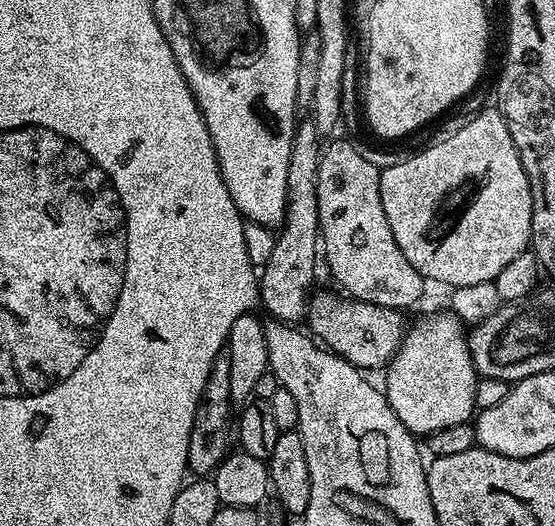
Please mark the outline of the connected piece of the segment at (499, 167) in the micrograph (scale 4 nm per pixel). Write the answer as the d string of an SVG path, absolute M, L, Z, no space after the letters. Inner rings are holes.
M491 108L492 110L484 110L481 114L476 114L469 120L462 128L458 128L458 136L454 136L449 133L445 136L441 142L436 142L429 148L425 154L416 154L413 158L408 158L405 162L396 162L393 166L383 167L380 170L380 195L382 196L382 208L386 212L386 220L390 224L390 232L394 232L394 240L398 244L398 248L402 248L402 256L412 259L412 267L420 274L420 277L432 282L445 282L448 288L455 288L458 286L469 286L470 284L482 284L483 282L495 279L498 272L502 272L502 268L506 268L506 264L510 264L510 260L514 260L514 256L525 253L529 249L530 239L532 233L530 232L531 224L531 210L532 210L532 194L530 193L530 181L527 172L522 166L522 160L518 156L518 152L515 150L514 141L512 141L510 132L507 130L506 120L503 119L499 109ZM452 152L480 152L480 158L484 164L488 164L488 174L490 174L490 184L488 188L484 190L482 198L476 200L476 204L470 208L470 212L466 214L464 222L456 228L456 232L450 236L450 238L440 238L440 242L428 242L432 234L432 228L428 224L432 224L432 216L430 216L430 210L432 210L432 176L438 176L440 170L444 170L444 164L446 160L452 160Z

